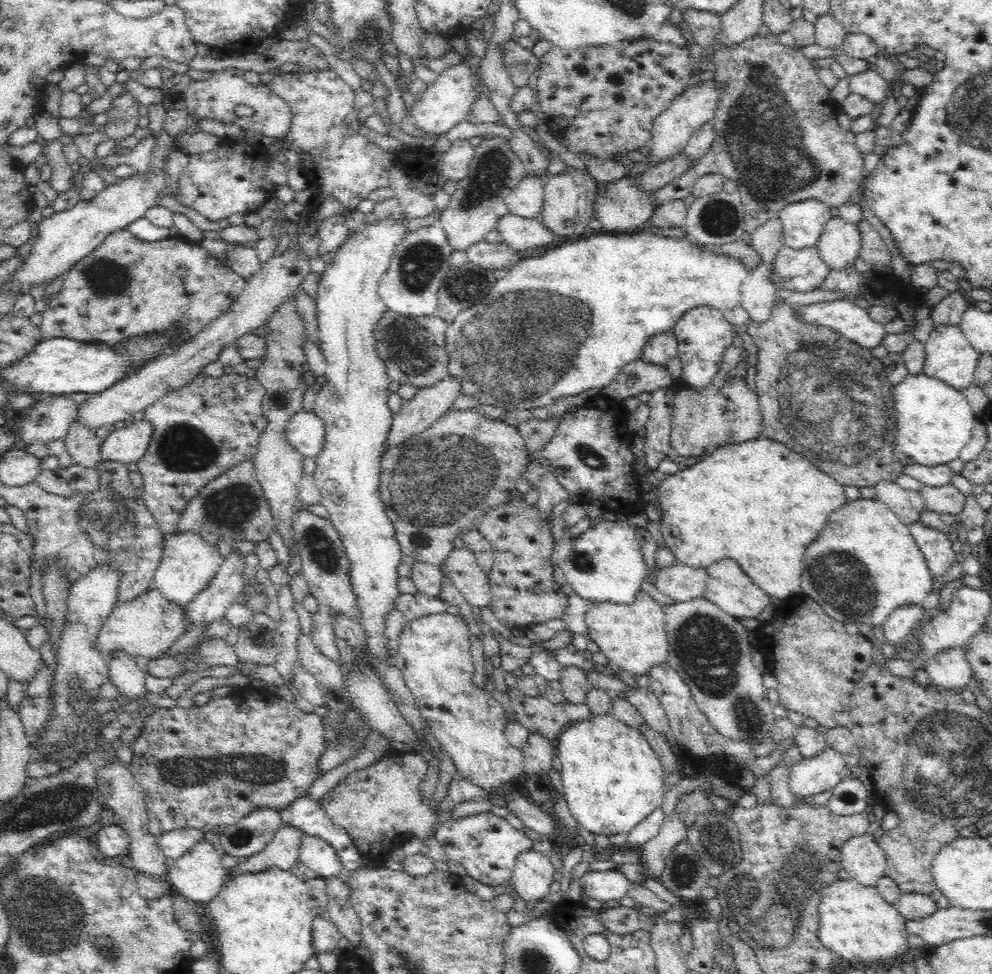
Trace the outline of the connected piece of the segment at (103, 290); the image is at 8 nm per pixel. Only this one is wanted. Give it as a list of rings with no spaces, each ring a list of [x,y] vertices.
[[[122,229],[121,231],[116,231],[114,234],[108,235],[105,240],[100,244],[99,248],[96,249],[92,254],[82,258],[78,261],[71,269],[65,274],[64,284],[62,288],[49,300],[49,304],[45,311],[42,313],[42,319],[40,328],[44,339],[53,338],[69,338],[76,341],[82,342],[105,342],[110,346],[122,342],[122,340],[128,340],[135,335],[142,334],[160,334],[164,332],[168,326],[181,326],[182,341],[186,340],[194,334],[198,334],[204,326],[208,326],[214,318],[219,318],[220,315],[224,314],[232,304],[234,300],[238,298],[238,294],[242,292],[244,284],[246,284],[246,279],[238,274],[234,273],[232,269],[226,265],[218,265],[214,255],[212,255],[208,250],[199,246],[198,242],[188,242],[175,231],[170,234],[168,238],[162,238],[162,240],[156,241],[143,241],[142,239],[136,239],[130,234],[130,231]]]

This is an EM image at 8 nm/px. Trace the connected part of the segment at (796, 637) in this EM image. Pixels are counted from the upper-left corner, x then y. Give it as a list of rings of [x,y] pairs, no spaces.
[[[803,594],[789,598],[775,610],[778,610],[778,614],[774,614],[772,620],[761,623],[762,628],[758,628],[760,632],[756,636],[756,646],[764,650],[762,653],[768,658],[768,668],[778,679],[779,702],[787,710],[802,714],[804,719],[814,718],[827,730],[846,727],[850,722],[850,696],[856,682],[872,662],[873,642],[864,634],[850,635],[843,623],[834,620],[818,603]]]

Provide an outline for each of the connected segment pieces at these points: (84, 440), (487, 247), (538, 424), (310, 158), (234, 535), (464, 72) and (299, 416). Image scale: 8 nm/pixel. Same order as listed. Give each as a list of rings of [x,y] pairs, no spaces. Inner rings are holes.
[[[73,421],[64,442],[74,466],[95,468],[101,462],[101,440],[86,425]]]
[[[484,240],[477,243],[465,252],[472,264],[490,270],[507,270],[506,266],[514,262],[512,254],[517,253],[513,252],[504,241],[493,244]]]
[[[560,415],[551,416],[547,419],[537,419],[532,417],[527,421],[519,423],[517,429],[522,435],[527,452],[538,452],[544,449],[550,438],[554,436]]]
[[[331,69],[313,71],[304,74],[300,72],[280,73],[267,84],[292,109],[292,124],[289,133],[283,138],[289,145],[289,150],[297,152],[302,161],[301,172],[307,177],[313,190],[314,200],[310,207],[316,207],[326,196],[333,196],[346,208],[356,208],[360,200],[376,188],[390,184],[388,168],[395,166],[408,176],[422,178],[424,174],[436,173],[447,180],[462,180],[468,174],[470,162],[474,158],[475,146],[468,139],[457,139],[447,152],[440,154],[438,162],[432,160],[430,149],[412,148],[409,151],[387,150],[376,147],[366,137],[342,125],[344,118],[353,111],[356,91],[342,81]]]
[[[249,460],[220,474],[203,487],[194,499],[186,502],[174,534],[194,532],[202,537],[206,545],[217,546],[220,540],[228,543],[241,540],[253,543],[266,541],[275,530],[268,501],[256,479],[254,466]]]
[[[468,63],[452,65],[437,74],[434,82],[427,83],[424,91],[414,94],[414,104],[409,114],[413,125],[425,132],[426,135],[436,137],[448,132],[450,128],[459,122],[466,121],[472,104],[476,98],[476,79],[472,77],[476,67],[470,67]]]
[[[298,410],[290,416],[286,428],[284,428],[284,439],[303,458],[314,459],[324,447],[324,422],[316,417],[314,413]]]

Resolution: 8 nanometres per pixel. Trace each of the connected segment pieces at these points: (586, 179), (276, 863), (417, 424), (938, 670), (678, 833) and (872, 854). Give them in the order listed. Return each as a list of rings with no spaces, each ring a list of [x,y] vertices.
[[[570,168],[566,175],[549,176],[544,185],[542,210],[538,217],[542,225],[558,237],[582,234],[595,214],[597,181],[588,171]]]
[[[281,826],[276,836],[258,853],[246,859],[238,860],[238,864],[229,869],[231,877],[256,874],[271,868],[289,871],[300,856],[301,838],[304,834],[292,826]]]
[[[448,374],[442,380],[419,389],[413,398],[404,400],[401,410],[393,415],[393,423],[385,442],[386,450],[426,430],[446,414],[460,395],[461,382]]]
[[[963,647],[951,648],[934,655],[925,666],[929,684],[948,691],[968,688],[972,672]]]
[[[671,813],[664,819],[658,834],[641,847],[646,876],[659,881],[664,872],[668,855],[677,844],[687,840],[686,825],[678,821],[678,815]]]
[[[869,833],[848,838],[840,848],[840,858],[842,868],[864,886],[874,887],[883,877],[886,857]]]

